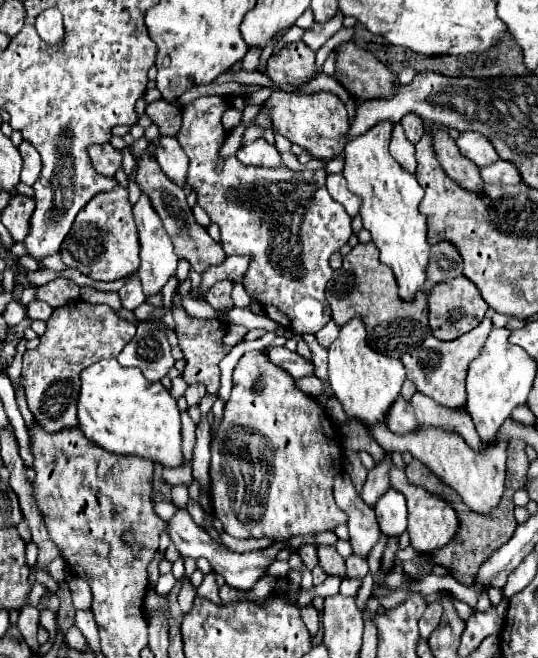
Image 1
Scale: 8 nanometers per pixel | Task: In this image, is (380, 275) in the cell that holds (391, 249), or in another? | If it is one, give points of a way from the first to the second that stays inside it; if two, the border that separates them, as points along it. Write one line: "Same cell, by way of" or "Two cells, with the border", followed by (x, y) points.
Two cells, with the border (372, 241), (379, 250), (380, 262), (389, 266), (394, 271), (398, 281), (400, 296), (404, 300), (412, 301), (419, 291), (427, 290)

